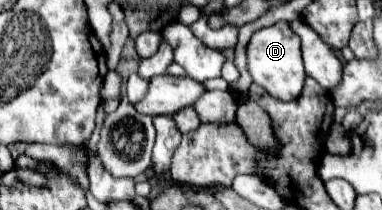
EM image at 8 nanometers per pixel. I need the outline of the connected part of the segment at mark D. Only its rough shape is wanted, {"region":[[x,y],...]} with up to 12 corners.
{"region":[[288,21],[258,29],[248,73],[272,97],[292,101],[306,73]]}

